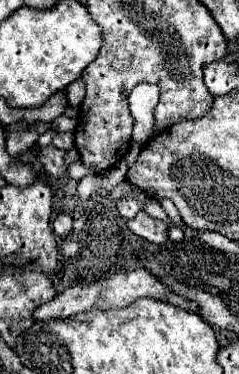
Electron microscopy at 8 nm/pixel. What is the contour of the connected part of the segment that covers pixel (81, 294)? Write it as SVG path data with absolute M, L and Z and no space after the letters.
M136 269L136 271L130 271L130 273L116 273L104 281L98 281L98 283L90 283L90 285L74 285L70 289L66 289L64 293L56 295L52 301L40 305L36 311L34 311L34 321L46 321L46 319L64 319L64 317L70 317L70 315L76 315L80 311L88 311L92 307L98 307L98 309L112 309L112 307L124 307L124 305L130 305L134 303L136 299L140 297L154 297L154 299L160 299L160 301L166 301L166 303L172 303L176 307L182 307L186 311L194 311L194 313L200 313L200 307L194 303L194 301L188 301L184 299L182 295L174 293L172 289L168 289L168 285L164 285L158 277L154 277L150 271L146 269Z

